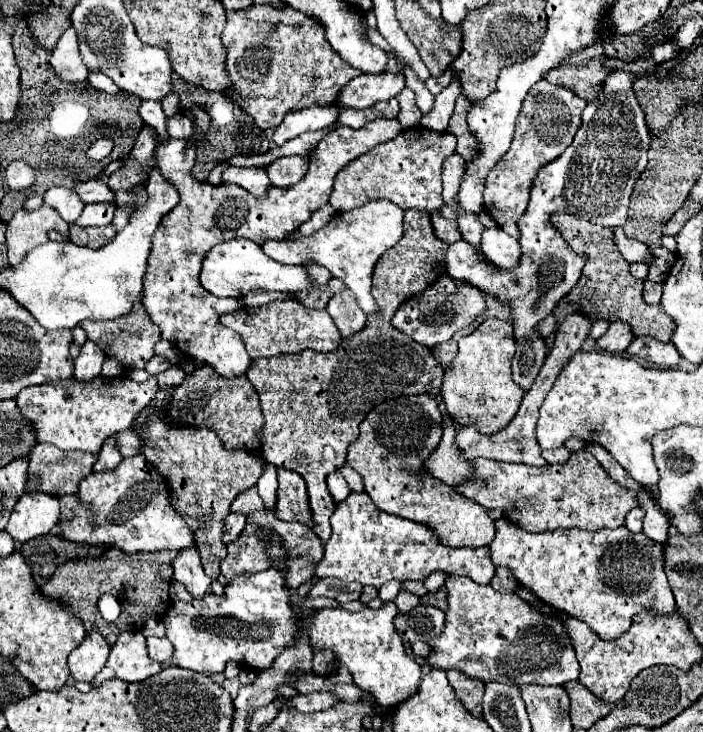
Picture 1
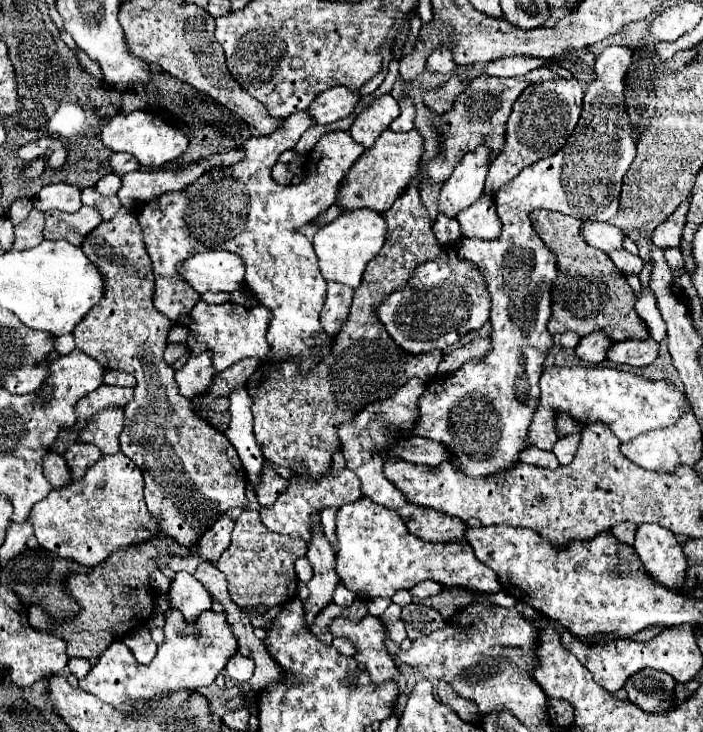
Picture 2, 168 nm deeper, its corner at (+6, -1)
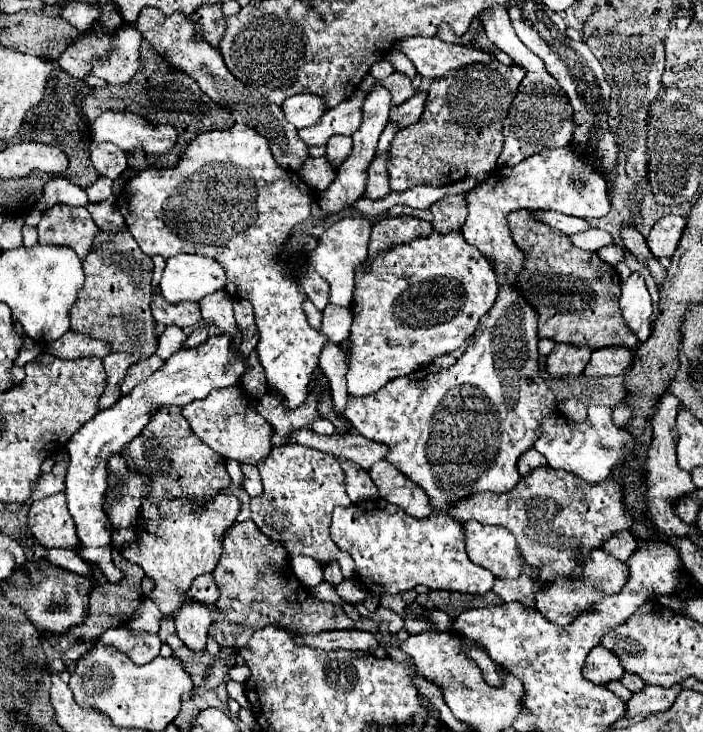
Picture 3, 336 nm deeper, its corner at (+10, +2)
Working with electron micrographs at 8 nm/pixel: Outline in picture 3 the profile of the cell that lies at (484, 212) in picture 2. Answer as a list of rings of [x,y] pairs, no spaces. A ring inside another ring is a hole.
[[[462,230],[450,234],[432,232],[428,238],[418,238],[410,244],[398,244],[394,250],[380,252],[378,258],[366,266],[360,264],[356,272],[356,292],[352,300],[354,324],[350,332],[352,354],[350,370],[346,374],[348,394],[368,396],[378,392],[386,382],[408,376],[432,362],[434,356],[452,352],[474,334],[480,318],[496,300],[496,276],[490,262],[462,238]]]

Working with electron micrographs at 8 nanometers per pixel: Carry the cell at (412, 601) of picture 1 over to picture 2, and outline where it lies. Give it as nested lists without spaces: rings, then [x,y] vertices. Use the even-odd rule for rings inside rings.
[[[390,603],[388,609],[380,615],[380,619],[382,619],[382,623],[384,623],[386,631],[388,631],[388,637],[390,637],[394,643],[400,645],[400,643],[406,639],[404,623],[402,623],[402,619],[400,619],[400,607],[394,605],[394,603]]]

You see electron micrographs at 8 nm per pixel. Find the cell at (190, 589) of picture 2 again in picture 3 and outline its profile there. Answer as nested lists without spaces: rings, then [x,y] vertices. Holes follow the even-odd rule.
[[[184,596],[180,608],[176,610],[176,632],[180,636],[180,640],[192,648],[194,652],[200,652],[206,648],[206,638],[208,638],[208,630],[212,626],[212,618],[210,618],[210,610],[204,602],[192,598],[192,596]]]

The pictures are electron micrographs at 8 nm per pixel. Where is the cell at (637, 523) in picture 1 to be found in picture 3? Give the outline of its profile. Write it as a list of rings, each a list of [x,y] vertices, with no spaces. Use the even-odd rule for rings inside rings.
[[[620,530],[616,534],[612,534],[606,544],[604,544],[604,552],[608,552],[610,556],[618,558],[618,560],[628,560],[630,550],[636,548],[636,538],[632,536],[630,530]]]

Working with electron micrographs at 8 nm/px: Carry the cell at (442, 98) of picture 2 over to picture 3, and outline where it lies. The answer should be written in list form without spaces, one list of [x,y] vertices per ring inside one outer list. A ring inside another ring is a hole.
[[[416,92],[410,100],[398,104],[398,106],[392,106],[390,110],[390,120],[400,124],[402,128],[404,126],[410,126],[410,124],[416,124],[424,112],[424,104],[426,104],[426,98],[428,94],[426,92]]]

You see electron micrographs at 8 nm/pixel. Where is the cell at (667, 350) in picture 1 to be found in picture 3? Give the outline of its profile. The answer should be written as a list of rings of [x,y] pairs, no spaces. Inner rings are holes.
[[[610,346],[592,352],[588,366],[584,368],[586,376],[618,376],[632,364],[632,350],[624,346]]]

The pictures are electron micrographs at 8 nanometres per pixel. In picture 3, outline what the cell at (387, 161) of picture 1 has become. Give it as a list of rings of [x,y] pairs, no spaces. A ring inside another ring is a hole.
[[[390,152],[376,154],[372,164],[368,166],[368,180],[364,188],[364,196],[370,200],[380,200],[390,192],[390,176],[388,176]]]

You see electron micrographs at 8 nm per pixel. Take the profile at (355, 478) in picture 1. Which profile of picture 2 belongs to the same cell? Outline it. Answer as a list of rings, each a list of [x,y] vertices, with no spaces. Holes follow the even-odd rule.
[[[298,469],[290,475],[288,479],[288,487],[286,491],[276,499],[274,505],[270,507],[260,507],[260,519],[262,523],[280,535],[290,535],[290,537],[298,537],[304,539],[306,543],[310,543],[312,535],[312,525],[310,525],[310,517],[314,513],[320,513],[328,507],[336,507],[340,509],[346,503],[354,503],[356,499],[360,499],[360,479],[350,471],[350,469],[342,469],[342,471],[333,472],[330,469],[319,479],[311,478],[306,469]]]

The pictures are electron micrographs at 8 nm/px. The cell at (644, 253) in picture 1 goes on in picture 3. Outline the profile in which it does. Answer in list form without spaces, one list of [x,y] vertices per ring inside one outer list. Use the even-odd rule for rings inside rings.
[[[534,212],[538,220],[542,220],[544,224],[550,224],[552,228],[558,228],[566,234],[580,234],[580,232],[586,232],[590,230],[592,226],[582,220],[582,218],[574,218],[574,216],[566,216],[566,214],[560,214],[560,212]]]

